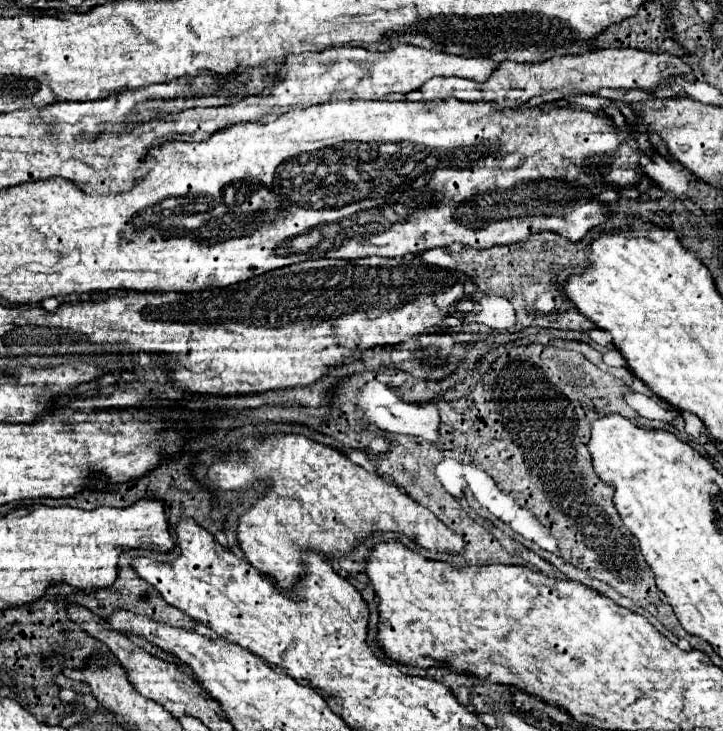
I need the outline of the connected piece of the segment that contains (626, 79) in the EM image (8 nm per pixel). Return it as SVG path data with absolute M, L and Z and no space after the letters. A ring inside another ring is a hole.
M611 48L611 50L591 50L575 56L555 56L543 62L511 62L505 60L495 68L485 82L469 78L431 78L421 88L421 102L431 104L447 98L457 98L461 102L495 102L499 108L521 108L529 98L543 96L551 90L573 88L577 92L597 92L601 88L655 88L671 76L681 76L691 72L691 68L677 56L671 54L651 54L641 50Z

